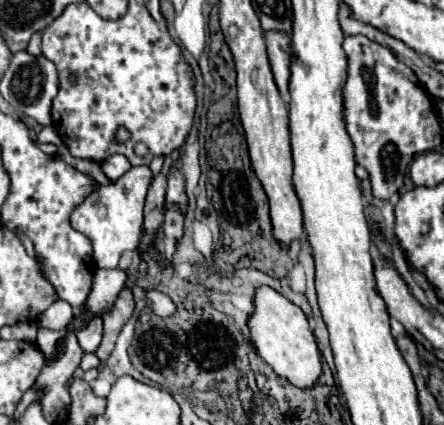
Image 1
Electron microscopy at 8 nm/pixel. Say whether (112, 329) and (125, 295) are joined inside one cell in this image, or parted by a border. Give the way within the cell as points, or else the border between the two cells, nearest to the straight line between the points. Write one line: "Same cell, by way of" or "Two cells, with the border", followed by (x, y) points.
Same cell, by way of (120, 312)

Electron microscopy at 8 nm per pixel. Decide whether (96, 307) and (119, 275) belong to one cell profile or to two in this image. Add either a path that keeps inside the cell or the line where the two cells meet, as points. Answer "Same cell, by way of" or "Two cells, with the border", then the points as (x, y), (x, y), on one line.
Same cell, by way of (104, 290)

